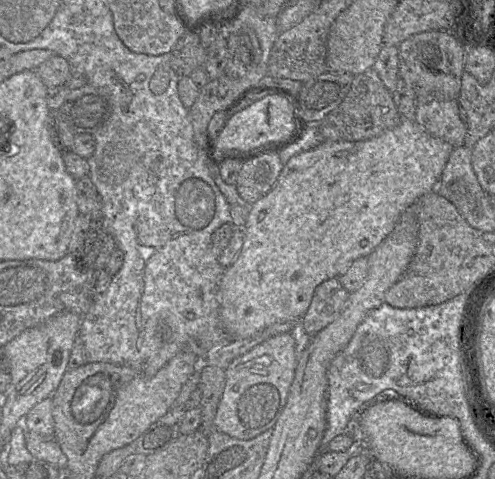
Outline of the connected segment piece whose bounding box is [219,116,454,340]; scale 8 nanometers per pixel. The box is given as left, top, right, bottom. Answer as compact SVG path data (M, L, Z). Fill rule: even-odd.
M402 118L393 129L368 140L361 141L322 141L318 146L291 157L284 164L272 189L249 206L248 218L244 225L245 239L235 262L225 269L220 281L219 302L221 326L230 339L241 340L254 337L263 329L277 322L301 320L311 303L314 291L322 282L343 275L354 260L368 257L372 251L392 232L401 214L418 198L435 191L442 171L454 147L429 134L415 120Z

